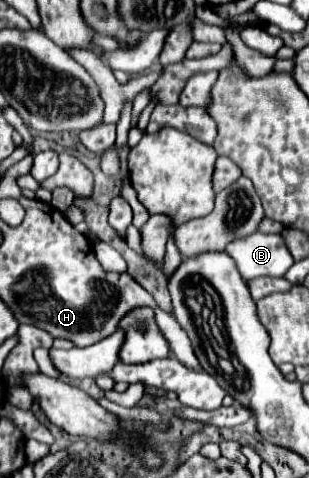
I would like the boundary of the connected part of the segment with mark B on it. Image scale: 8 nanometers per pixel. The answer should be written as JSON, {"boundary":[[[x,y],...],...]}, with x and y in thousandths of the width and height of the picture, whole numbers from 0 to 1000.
{"boundary":[[[825,485],[754,502],[735,510],[735,531],[767,548],[793,586],[832,577],[922,577],[948,552],[948,536],[935,531],[909,490]]]}

